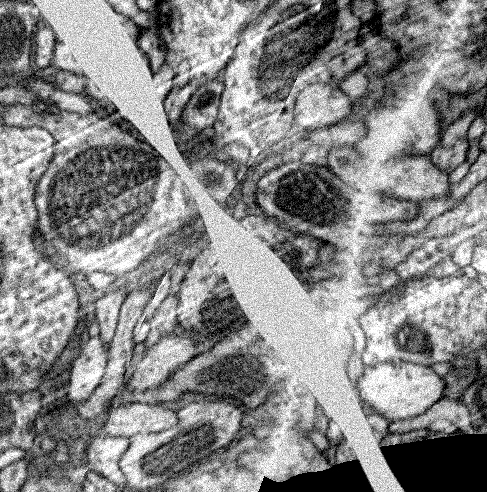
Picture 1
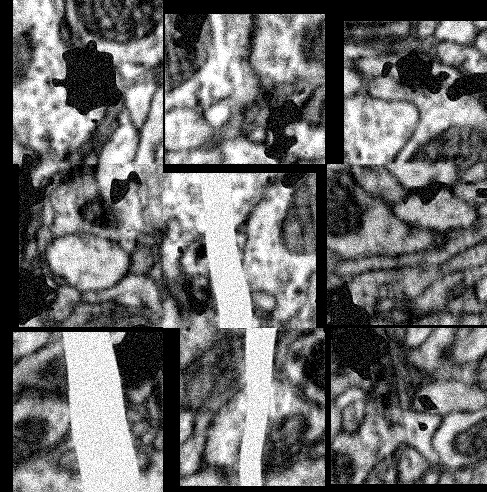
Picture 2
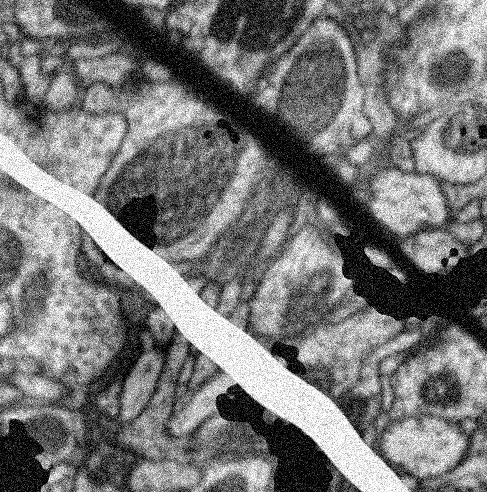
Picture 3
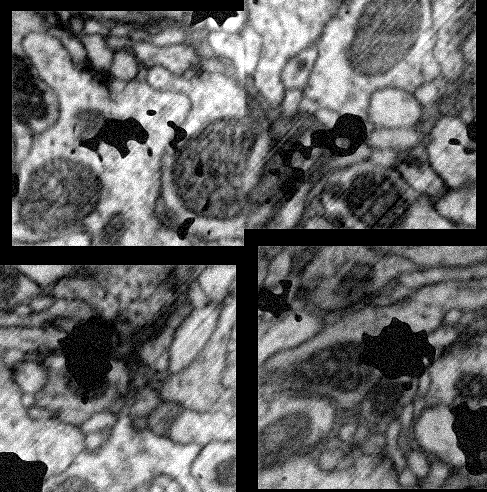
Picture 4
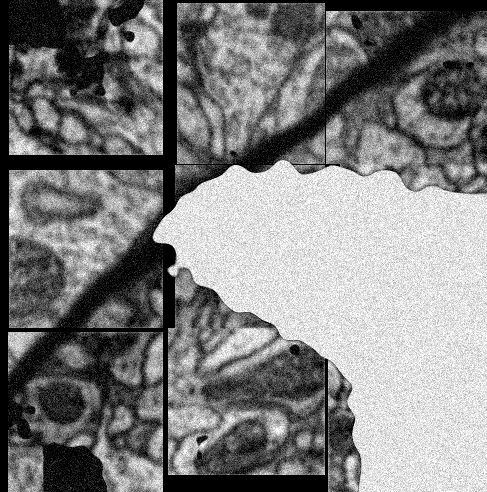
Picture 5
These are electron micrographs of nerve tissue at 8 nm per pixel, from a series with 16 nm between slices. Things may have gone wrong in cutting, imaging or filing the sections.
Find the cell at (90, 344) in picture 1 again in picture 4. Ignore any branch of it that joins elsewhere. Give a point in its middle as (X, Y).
(189, 340)

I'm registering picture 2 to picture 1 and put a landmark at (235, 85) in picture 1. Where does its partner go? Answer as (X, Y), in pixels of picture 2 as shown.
(257, 237)

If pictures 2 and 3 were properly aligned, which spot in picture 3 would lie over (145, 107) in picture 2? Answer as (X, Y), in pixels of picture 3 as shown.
(169, 331)

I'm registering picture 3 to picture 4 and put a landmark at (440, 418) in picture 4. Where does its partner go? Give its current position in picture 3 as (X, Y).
(404, 430)

